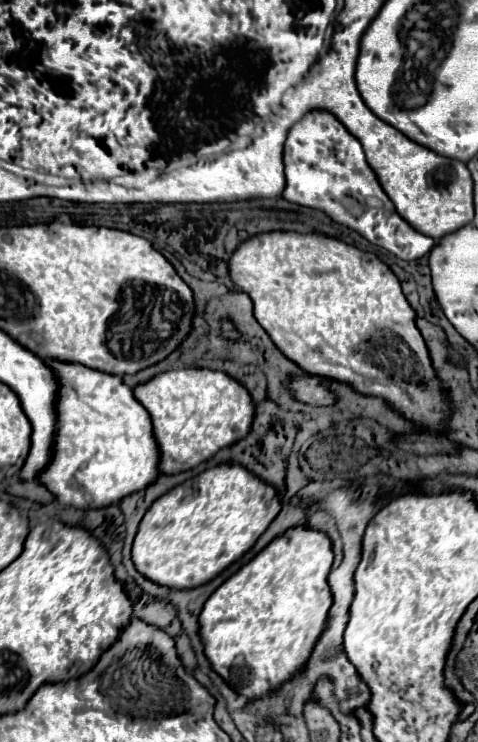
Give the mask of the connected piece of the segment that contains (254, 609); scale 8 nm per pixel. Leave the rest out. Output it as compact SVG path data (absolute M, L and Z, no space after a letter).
M304 527L290 529L286 535L274 539L266 549L262 549L250 563L240 567L204 603L200 613L200 639L204 643L204 655L208 657L210 667L238 695L244 695L250 701L260 699L302 671L312 647L324 631L332 605L332 593L328 587L332 559L332 543L324 533Z

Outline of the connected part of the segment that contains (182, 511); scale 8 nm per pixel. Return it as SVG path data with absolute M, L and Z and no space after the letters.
M218 465L184 481L152 503L132 545L134 567L150 581L194 589L212 581L238 561L280 513L282 501L272 485L242 465Z

